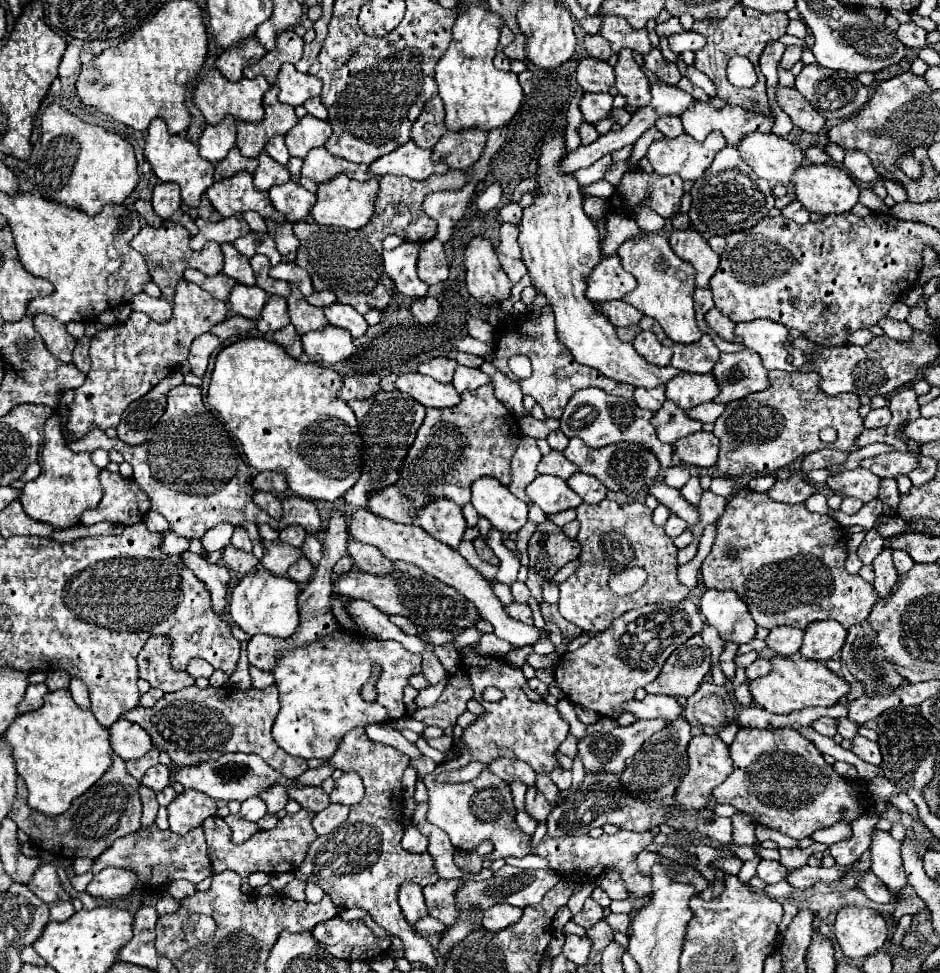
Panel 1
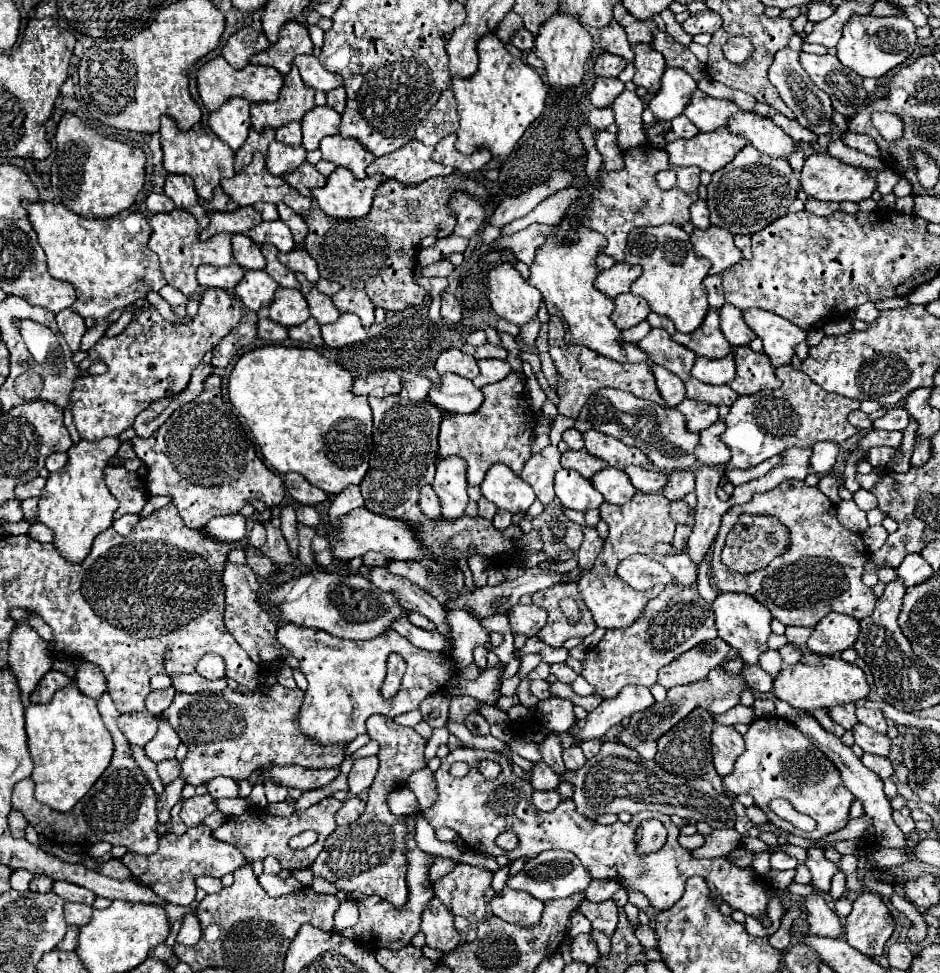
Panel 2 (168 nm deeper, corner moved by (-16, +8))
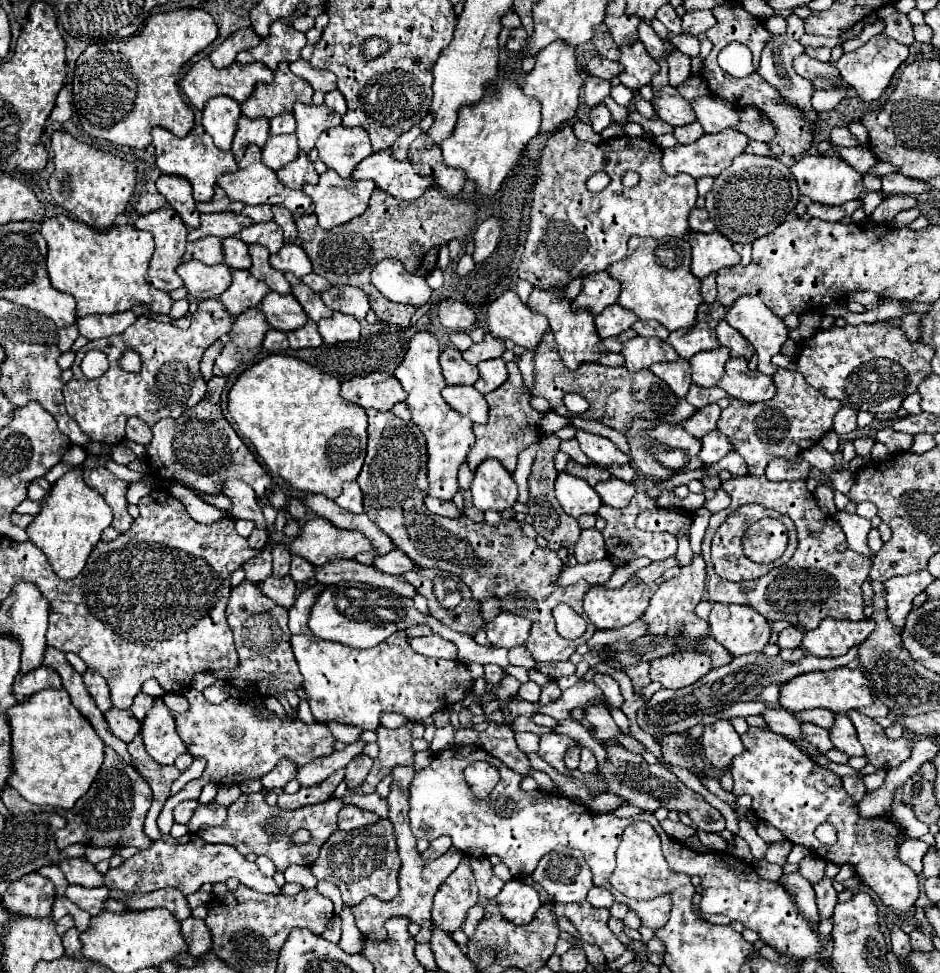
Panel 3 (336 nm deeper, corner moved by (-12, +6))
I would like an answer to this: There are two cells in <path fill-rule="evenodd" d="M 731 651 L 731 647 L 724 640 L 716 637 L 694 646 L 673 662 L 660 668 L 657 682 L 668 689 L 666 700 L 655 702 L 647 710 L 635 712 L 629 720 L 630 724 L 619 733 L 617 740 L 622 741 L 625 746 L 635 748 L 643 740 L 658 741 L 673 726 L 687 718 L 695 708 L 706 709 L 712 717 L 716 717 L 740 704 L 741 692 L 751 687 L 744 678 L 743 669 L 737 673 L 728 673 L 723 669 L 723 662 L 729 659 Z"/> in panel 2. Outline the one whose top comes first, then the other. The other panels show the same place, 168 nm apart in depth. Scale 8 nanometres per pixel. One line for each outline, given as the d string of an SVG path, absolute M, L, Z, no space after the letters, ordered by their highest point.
M719 637L700 643L660 668L657 682L669 689L705 680L713 668L722 666L723 662L729 659L731 651L731 647Z
M717 666L711 670L705 680L669 688L664 702L655 702L647 710L635 712L629 720L630 724L619 733L617 740L631 748L635 748L643 740L658 741L673 726L687 718L695 708L706 709L712 717L728 712L740 704L740 694L746 688L750 689L751 687L748 685L747 679L744 678L743 669L737 673L728 673L722 666Z

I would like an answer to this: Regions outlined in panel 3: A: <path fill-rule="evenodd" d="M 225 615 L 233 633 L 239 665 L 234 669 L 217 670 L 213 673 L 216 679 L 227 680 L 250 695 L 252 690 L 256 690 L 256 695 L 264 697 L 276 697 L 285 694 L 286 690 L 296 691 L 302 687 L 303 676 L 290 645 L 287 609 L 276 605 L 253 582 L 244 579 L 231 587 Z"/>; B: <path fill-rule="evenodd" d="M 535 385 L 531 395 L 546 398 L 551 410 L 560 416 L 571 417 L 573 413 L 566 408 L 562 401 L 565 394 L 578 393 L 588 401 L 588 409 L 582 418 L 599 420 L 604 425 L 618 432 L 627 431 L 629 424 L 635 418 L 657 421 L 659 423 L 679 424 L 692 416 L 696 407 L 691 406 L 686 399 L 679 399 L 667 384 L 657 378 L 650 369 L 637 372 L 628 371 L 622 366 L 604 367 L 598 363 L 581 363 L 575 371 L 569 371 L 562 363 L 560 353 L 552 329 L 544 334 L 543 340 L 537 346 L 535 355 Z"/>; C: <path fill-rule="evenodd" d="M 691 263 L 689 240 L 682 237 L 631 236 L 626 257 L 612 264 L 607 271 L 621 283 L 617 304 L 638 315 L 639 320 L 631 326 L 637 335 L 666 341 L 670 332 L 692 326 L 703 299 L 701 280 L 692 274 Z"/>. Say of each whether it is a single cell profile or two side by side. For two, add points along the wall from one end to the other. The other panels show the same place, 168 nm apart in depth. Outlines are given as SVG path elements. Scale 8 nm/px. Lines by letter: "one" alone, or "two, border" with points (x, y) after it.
A: one
B: one
C: two, border (639, 319), (656, 319), (669, 332)

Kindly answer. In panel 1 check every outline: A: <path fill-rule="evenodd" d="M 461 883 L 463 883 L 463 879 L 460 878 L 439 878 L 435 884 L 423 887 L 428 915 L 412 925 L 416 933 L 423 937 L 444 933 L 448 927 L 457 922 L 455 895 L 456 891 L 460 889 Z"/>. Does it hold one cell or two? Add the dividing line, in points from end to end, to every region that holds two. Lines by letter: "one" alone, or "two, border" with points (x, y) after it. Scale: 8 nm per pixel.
A: two, border (428, 915), (441, 921), (447, 927)

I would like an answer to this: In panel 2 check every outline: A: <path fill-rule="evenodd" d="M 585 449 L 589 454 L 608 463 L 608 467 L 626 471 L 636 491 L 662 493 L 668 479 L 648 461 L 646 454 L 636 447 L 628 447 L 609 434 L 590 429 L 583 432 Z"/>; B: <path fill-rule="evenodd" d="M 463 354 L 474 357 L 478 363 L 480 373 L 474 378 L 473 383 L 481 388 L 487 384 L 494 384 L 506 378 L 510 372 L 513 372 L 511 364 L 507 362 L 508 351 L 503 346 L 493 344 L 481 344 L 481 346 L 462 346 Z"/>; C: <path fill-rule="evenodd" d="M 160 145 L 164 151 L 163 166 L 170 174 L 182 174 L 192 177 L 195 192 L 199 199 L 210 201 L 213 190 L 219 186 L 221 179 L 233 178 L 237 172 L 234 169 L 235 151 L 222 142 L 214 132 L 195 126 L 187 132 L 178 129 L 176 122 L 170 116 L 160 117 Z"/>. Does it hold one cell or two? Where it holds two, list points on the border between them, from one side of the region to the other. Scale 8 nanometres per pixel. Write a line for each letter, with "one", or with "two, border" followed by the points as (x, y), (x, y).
A: two, border (655, 468), (645, 468), (631, 464), (625, 470)
B: two, border (504, 359), (485, 358), (477, 361)
C: one

